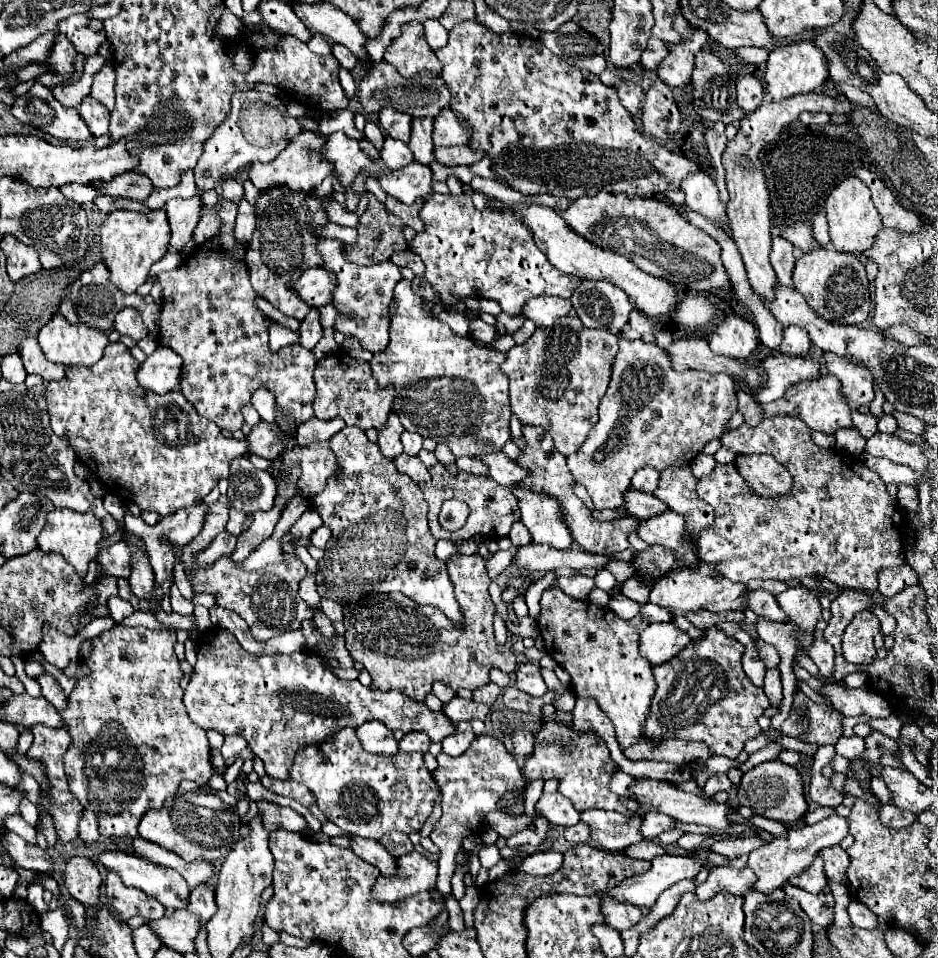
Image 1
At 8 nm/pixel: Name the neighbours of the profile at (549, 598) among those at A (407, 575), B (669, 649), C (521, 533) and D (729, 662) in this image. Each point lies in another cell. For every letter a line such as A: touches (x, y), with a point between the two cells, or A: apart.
A: apart
B: touches (639, 641)
C: apart
D: touches (650, 705)

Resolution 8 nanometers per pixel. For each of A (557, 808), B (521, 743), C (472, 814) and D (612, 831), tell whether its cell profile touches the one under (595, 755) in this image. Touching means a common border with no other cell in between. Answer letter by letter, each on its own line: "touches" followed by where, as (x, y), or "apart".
A: touches (570, 800)
B: touches (533, 745)
C: touches (523, 777)
D: touches (608, 810)

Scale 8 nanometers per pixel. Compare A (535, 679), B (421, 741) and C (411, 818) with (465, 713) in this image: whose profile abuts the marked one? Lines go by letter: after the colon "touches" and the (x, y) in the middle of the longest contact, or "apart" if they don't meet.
A: apart
B: apart
C: apart

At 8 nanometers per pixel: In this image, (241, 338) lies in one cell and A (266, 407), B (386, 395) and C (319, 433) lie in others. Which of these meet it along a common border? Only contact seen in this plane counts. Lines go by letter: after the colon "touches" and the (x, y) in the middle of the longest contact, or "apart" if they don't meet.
A: touches (273, 404)
B: touches (315, 389)
C: touches (303, 421)

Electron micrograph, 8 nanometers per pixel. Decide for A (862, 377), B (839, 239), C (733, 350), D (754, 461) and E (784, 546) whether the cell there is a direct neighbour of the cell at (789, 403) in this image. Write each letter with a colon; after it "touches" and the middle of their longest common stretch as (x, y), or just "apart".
A: touches (840, 390)
B: apart
C: apart
D: apart
E: touches (793, 417)

